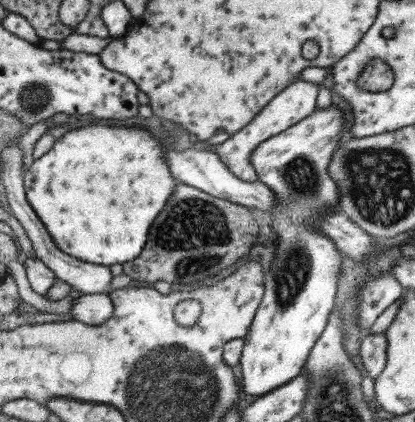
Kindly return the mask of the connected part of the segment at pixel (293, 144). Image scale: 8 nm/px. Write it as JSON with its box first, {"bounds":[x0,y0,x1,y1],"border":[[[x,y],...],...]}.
{"bounds":[240,105,345,399],"border":[[[329,105],[322,109],[315,109],[300,123],[260,144],[252,156],[253,168],[256,169],[259,181],[271,187],[279,201],[275,216],[272,218],[272,228],[278,237],[277,249],[267,272],[264,301],[248,335],[244,338],[246,343],[240,364],[243,392],[255,396],[256,399],[284,387],[285,384],[302,374],[316,340],[324,332],[327,314],[333,306],[333,298],[337,292],[335,288],[341,276],[339,274],[341,256],[335,244],[327,236],[313,230],[312,222],[317,219],[317,213],[329,207],[336,208],[337,199],[340,196],[336,182],[329,176],[328,164],[335,154],[339,140],[343,138],[343,132],[345,132],[343,124],[345,124],[343,111],[337,110],[335,106]]]}

